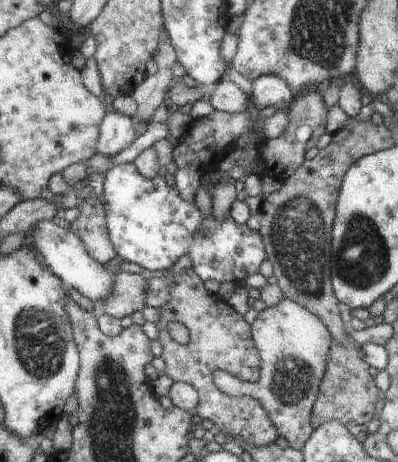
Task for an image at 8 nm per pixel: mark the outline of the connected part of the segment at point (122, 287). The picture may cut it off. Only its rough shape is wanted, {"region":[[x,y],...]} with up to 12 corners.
{"region":[[119,271],[94,310],[116,317],[142,311],[150,292],[140,273]]}

